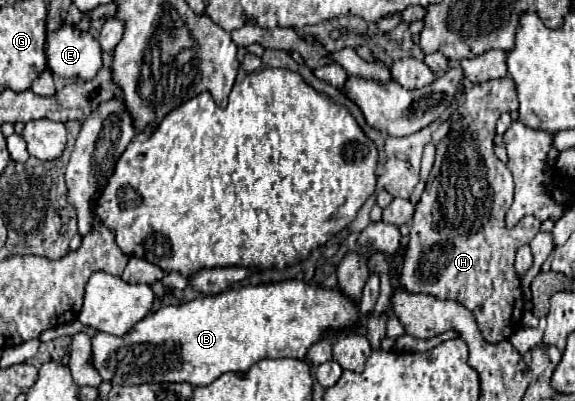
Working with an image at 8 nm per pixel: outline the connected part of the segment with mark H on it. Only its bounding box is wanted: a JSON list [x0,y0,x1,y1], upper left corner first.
[399,76,541,342]

